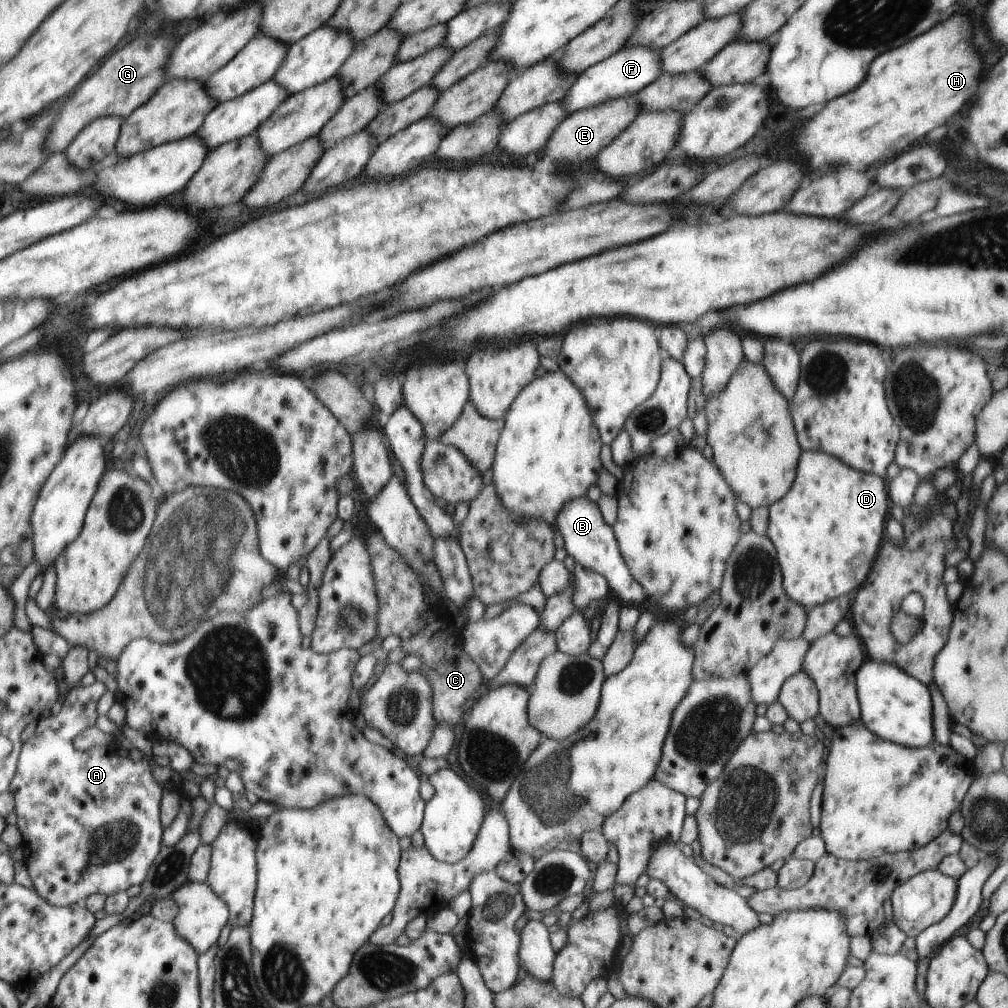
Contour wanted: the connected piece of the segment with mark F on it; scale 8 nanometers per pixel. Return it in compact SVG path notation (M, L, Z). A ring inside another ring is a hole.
M646 45L624 47L616 54L592 65L578 76L562 102L567 106L570 114L613 98L639 93L646 85L663 74L660 53L660 49L653 49Z

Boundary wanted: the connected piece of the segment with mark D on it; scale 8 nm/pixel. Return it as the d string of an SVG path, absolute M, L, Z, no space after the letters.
M803 450L797 468L794 486L790 487L788 494L769 506L766 535L775 546L786 594L809 611L835 598L848 595L848 592L856 590L866 580L884 536L889 496L887 478L850 470L850 466L840 462L839 458L824 452Z

